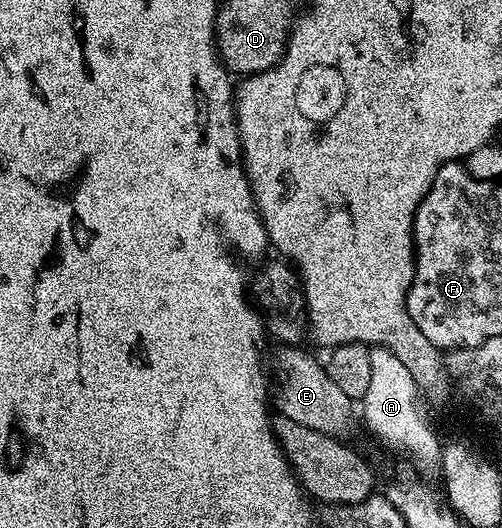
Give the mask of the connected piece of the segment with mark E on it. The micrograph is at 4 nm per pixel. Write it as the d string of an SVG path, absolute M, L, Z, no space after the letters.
M282 345L278 347L279 351L274 355L274 371L278 374L278 383L276 379L276 399L278 395L277 410L288 416L292 421L300 421L300 425L308 425L308 429L316 429L316 433L330 435L333 439L345 440L346 435L354 431L354 415L356 419L356 403L348 397L348 393L342 392L340 388L328 377L326 368L321 358L317 359L314 355L302 351L298 345Z

